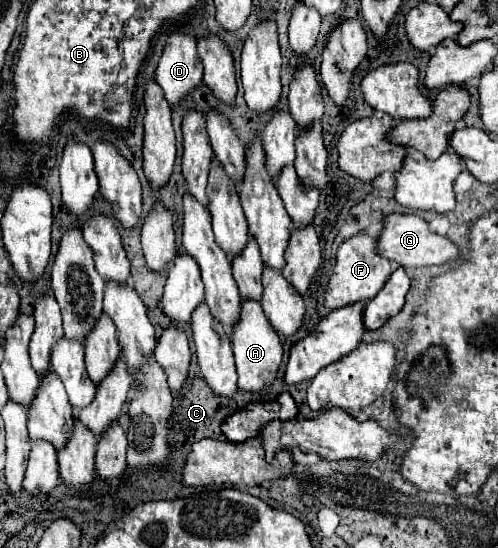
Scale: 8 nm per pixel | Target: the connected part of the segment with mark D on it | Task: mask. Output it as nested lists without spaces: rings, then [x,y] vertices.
[[[173,32],[163,48],[155,78],[165,92],[169,104],[181,102],[203,80],[203,64],[197,56],[197,42],[193,34]]]

